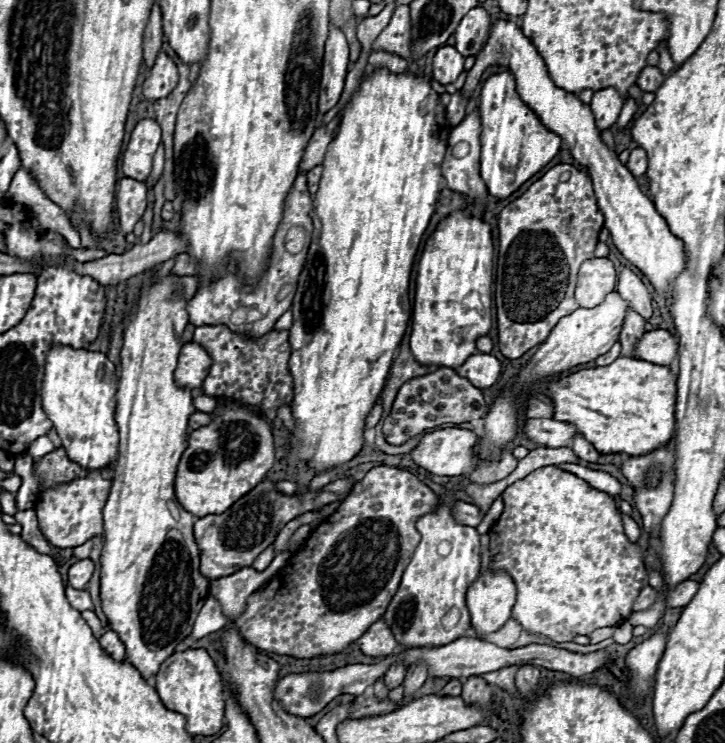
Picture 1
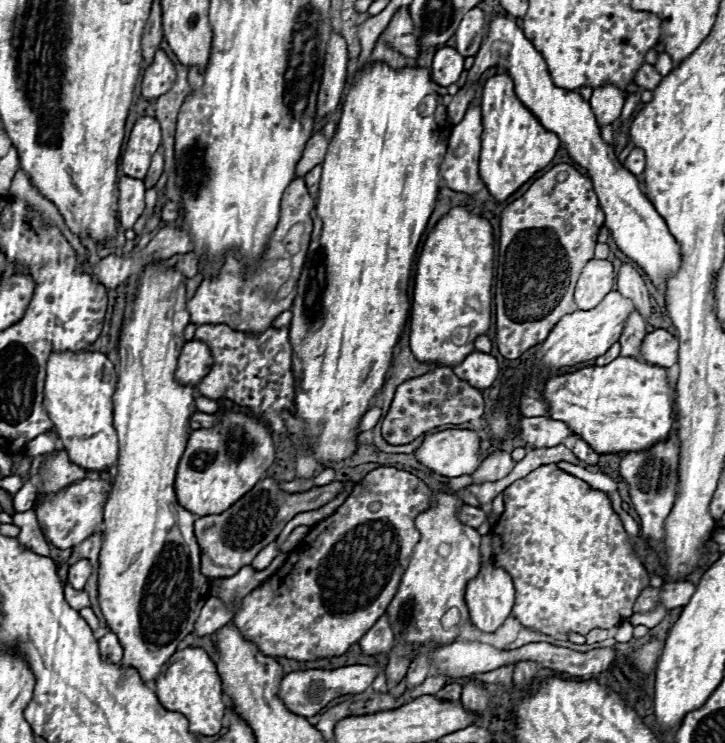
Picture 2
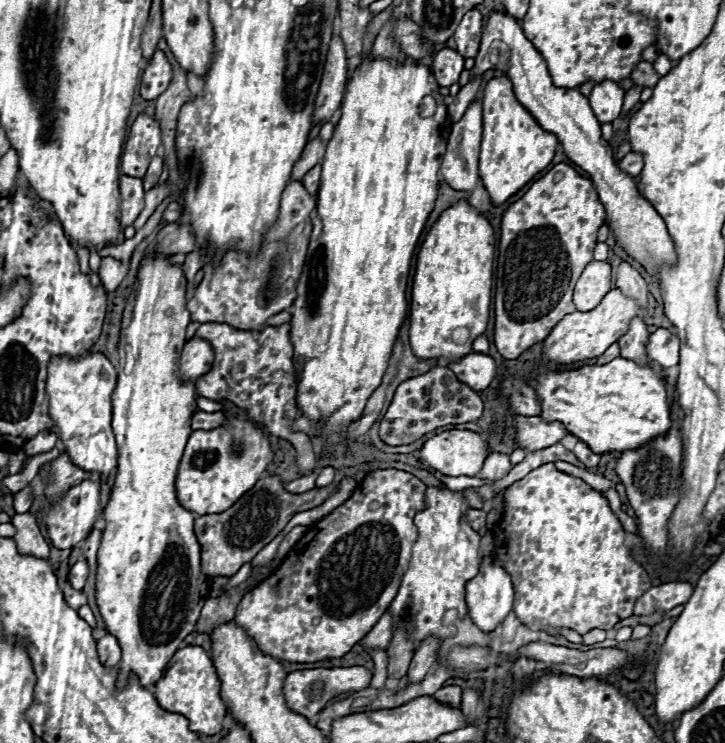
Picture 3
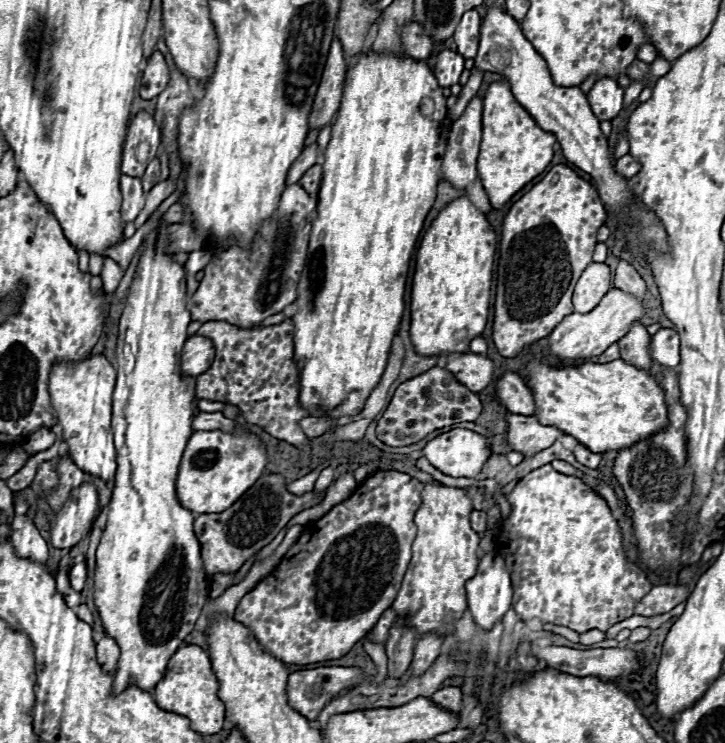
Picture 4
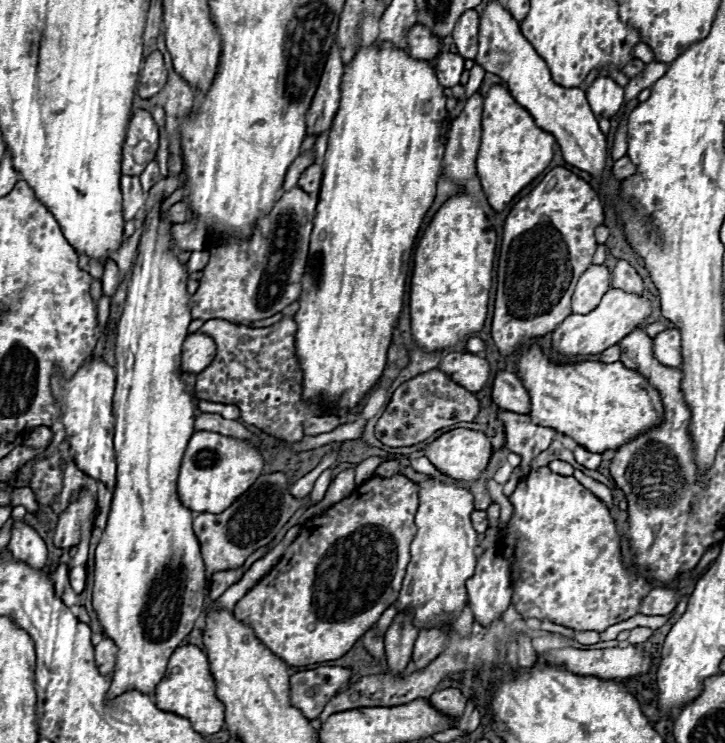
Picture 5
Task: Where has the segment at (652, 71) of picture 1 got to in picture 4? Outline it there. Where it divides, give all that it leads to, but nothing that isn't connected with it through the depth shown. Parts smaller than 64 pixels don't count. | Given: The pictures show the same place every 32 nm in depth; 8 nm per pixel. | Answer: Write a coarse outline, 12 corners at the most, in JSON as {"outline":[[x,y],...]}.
{"outline":[[636,62],[628,68],[628,76],[638,82],[650,74],[650,64]]}

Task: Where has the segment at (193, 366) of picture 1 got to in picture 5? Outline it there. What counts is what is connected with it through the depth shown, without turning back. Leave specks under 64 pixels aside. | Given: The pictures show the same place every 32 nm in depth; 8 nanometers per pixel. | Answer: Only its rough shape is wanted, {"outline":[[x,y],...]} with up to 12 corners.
{"outline":[[194,332],[184,340],[182,370],[200,374],[216,354],[210,336]]}

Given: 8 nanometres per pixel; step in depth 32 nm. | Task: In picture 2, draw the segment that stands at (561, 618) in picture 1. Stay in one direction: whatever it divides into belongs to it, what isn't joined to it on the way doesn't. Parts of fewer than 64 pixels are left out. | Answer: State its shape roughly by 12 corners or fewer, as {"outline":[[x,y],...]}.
{"outline":[[548,464],[504,490],[492,560],[524,628],[632,616],[650,576],[606,492]]}

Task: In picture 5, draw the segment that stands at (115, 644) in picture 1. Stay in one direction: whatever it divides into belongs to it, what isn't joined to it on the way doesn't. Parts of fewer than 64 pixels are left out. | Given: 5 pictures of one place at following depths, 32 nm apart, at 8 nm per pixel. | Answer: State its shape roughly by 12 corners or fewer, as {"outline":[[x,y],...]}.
{"outline":[[110,638],[96,644],[96,664],[110,674],[116,662],[116,644]]}

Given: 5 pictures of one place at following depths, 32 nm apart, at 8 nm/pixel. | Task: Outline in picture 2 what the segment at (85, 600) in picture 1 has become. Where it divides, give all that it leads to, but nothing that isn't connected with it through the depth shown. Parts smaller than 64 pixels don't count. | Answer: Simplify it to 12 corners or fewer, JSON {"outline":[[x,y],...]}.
{"outline":[[70,584],[64,586],[68,604],[76,610],[90,606],[84,592],[74,590]]}

